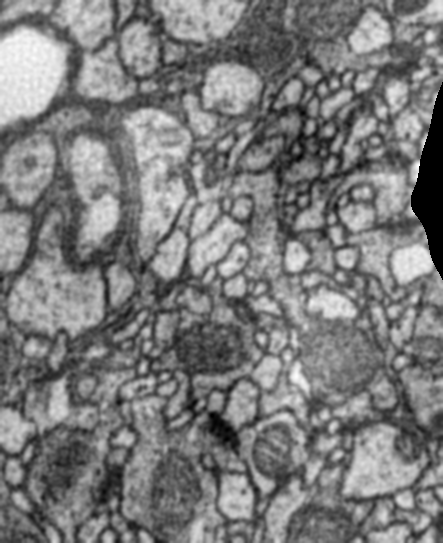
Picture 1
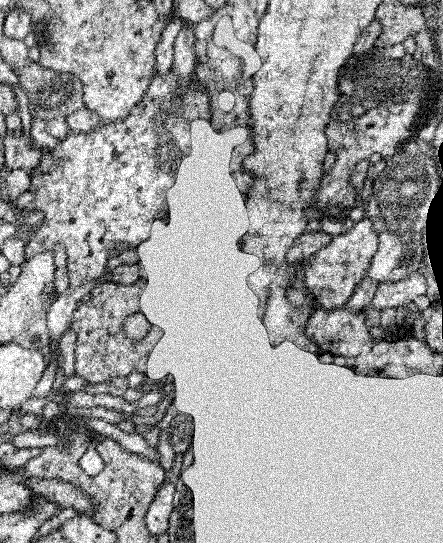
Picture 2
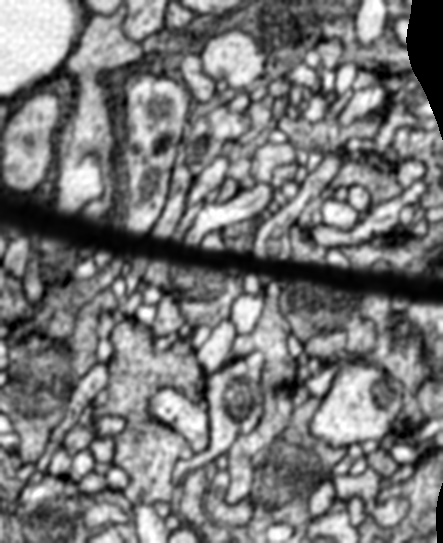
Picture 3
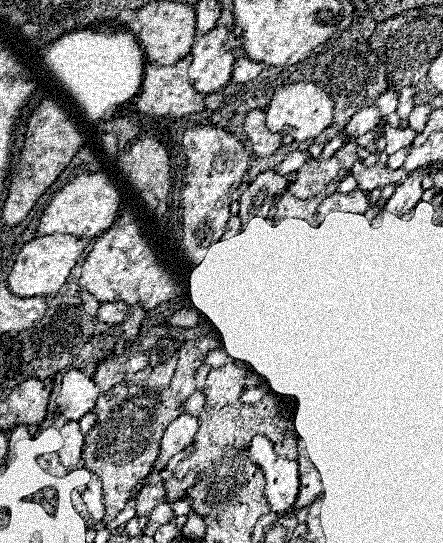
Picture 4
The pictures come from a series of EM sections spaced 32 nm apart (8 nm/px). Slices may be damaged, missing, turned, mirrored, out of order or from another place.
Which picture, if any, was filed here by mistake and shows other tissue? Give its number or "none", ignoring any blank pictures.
2

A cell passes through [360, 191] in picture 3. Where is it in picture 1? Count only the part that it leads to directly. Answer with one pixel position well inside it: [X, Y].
[363, 193]

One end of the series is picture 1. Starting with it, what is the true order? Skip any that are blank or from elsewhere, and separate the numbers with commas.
1, 4, 3

